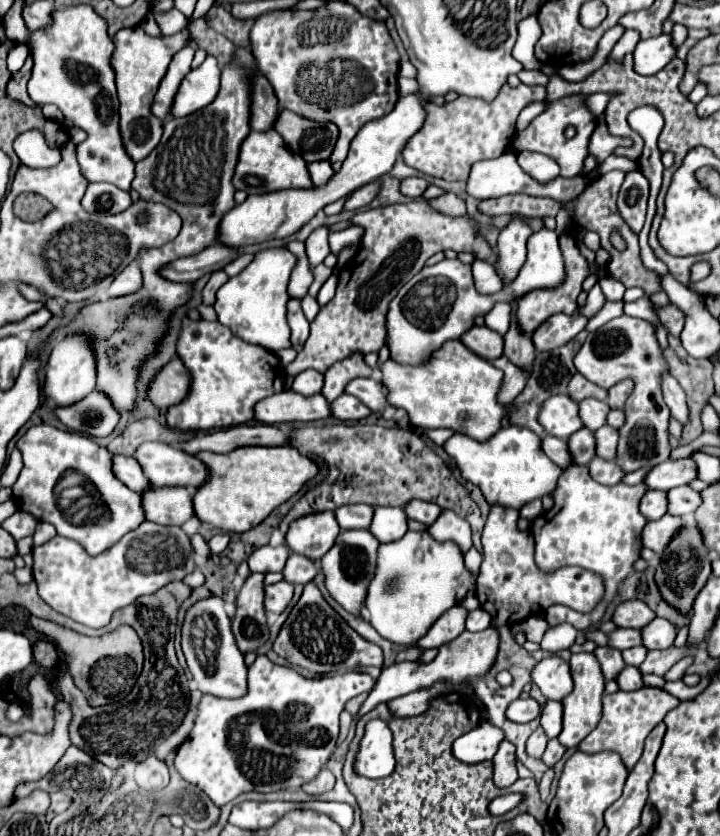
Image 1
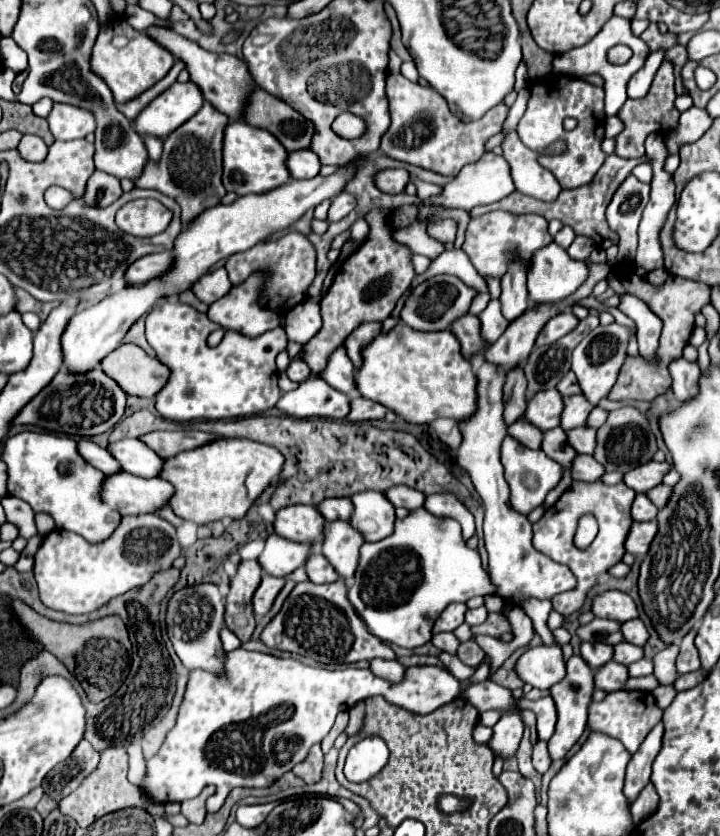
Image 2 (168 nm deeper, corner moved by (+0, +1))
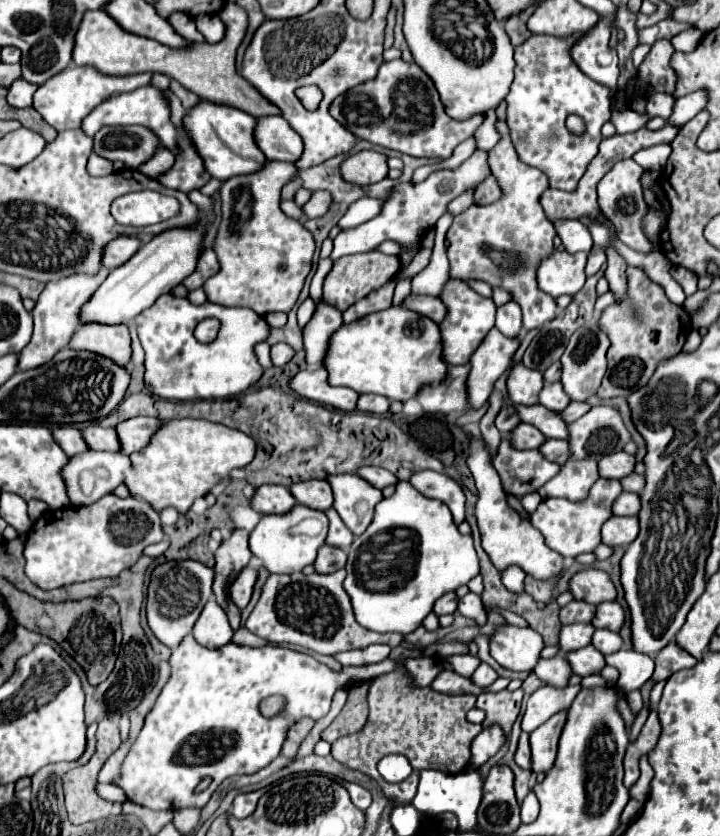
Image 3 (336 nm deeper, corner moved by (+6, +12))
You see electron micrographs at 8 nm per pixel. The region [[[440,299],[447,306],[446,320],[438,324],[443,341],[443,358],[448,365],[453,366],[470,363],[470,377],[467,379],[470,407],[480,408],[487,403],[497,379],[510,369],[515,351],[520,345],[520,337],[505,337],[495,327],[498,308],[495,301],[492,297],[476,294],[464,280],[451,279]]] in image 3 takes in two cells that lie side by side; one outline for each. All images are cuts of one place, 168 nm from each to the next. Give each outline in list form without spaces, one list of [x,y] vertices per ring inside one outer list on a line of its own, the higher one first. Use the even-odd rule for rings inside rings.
[[[451,279],[446,289],[441,293],[440,299],[447,306],[447,317],[438,324],[443,341],[445,362],[448,365],[458,366],[470,363],[473,352],[479,343],[487,336],[489,330],[495,327],[496,305],[492,297],[486,298],[471,290],[464,280]]]
[[[496,327],[489,330],[470,358],[470,377],[467,379],[470,407],[480,408],[487,403],[494,384],[510,369],[520,337],[505,337]]]

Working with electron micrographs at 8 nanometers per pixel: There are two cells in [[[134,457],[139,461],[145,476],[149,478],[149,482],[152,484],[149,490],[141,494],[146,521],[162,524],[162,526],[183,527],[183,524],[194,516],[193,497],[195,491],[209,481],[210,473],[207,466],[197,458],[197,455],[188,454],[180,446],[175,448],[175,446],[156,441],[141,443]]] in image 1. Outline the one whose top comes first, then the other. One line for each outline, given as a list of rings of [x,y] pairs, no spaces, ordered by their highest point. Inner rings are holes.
[[[145,442],[141,443],[134,454],[139,461],[139,465],[152,486],[164,488],[166,486],[182,486],[190,491],[198,490],[198,487],[204,486],[209,481],[209,469],[197,455],[188,454],[180,446],[164,444],[163,442]]]
[[[152,486],[141,494],[146,521],[183,527],[194,516],[194,493],[182,486]]]

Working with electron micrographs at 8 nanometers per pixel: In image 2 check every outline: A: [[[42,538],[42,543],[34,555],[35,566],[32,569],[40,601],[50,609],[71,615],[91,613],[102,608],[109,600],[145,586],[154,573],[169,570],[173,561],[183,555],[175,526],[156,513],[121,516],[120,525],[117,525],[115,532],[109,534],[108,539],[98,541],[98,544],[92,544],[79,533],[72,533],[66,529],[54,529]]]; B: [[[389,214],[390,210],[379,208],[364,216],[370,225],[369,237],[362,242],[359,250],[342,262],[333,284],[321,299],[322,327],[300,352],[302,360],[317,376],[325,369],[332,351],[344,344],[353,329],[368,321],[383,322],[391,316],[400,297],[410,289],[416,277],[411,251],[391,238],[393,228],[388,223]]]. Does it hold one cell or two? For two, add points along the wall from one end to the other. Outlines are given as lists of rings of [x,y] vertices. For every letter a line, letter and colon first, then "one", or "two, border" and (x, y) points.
A: one
B: one

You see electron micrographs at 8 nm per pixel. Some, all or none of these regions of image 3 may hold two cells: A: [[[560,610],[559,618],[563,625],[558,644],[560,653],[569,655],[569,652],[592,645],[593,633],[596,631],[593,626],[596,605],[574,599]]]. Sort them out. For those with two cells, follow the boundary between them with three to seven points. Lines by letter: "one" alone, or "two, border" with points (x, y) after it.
A: two, border (592, 623), (576, 622), (563, 625)

